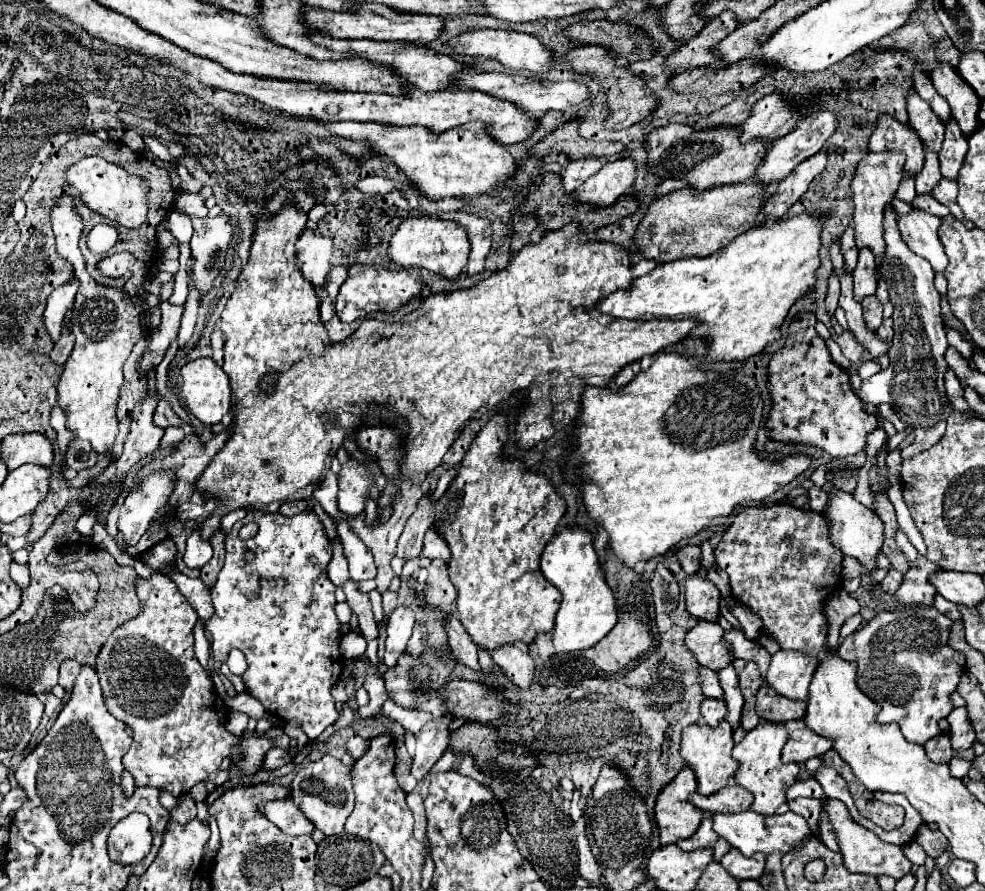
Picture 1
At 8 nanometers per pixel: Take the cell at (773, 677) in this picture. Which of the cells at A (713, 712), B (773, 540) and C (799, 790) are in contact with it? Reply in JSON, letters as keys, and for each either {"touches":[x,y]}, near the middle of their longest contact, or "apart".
{"A":"apart","B":{"touches":[801,652]},"C":"apart"}

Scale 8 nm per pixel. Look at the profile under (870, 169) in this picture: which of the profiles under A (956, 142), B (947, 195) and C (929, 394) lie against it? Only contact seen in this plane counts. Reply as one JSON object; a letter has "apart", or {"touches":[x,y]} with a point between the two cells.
{"A":"apart","B":"apart","C":{"touches":[883,230]}}

